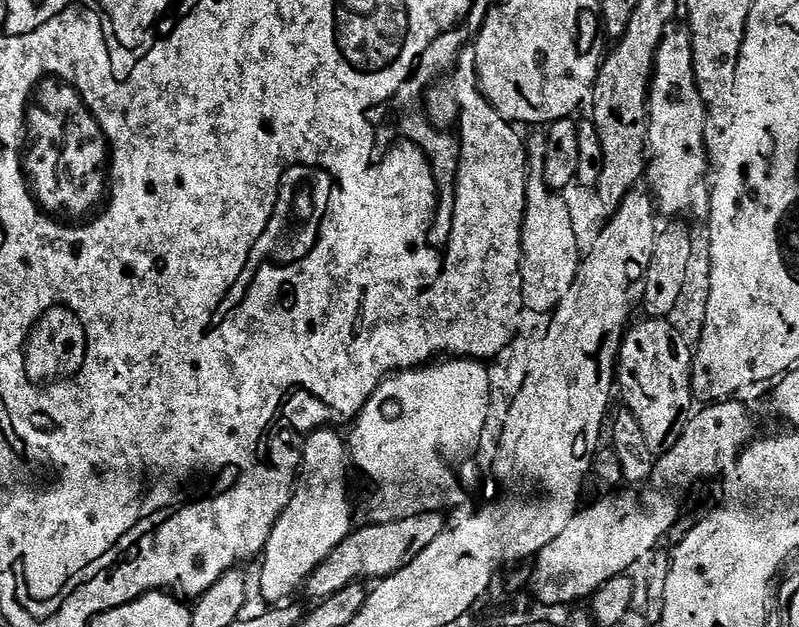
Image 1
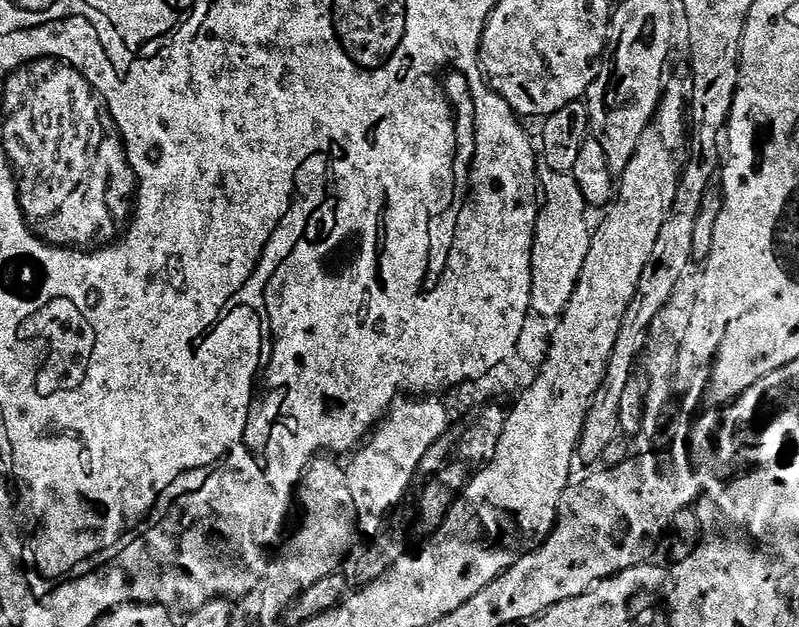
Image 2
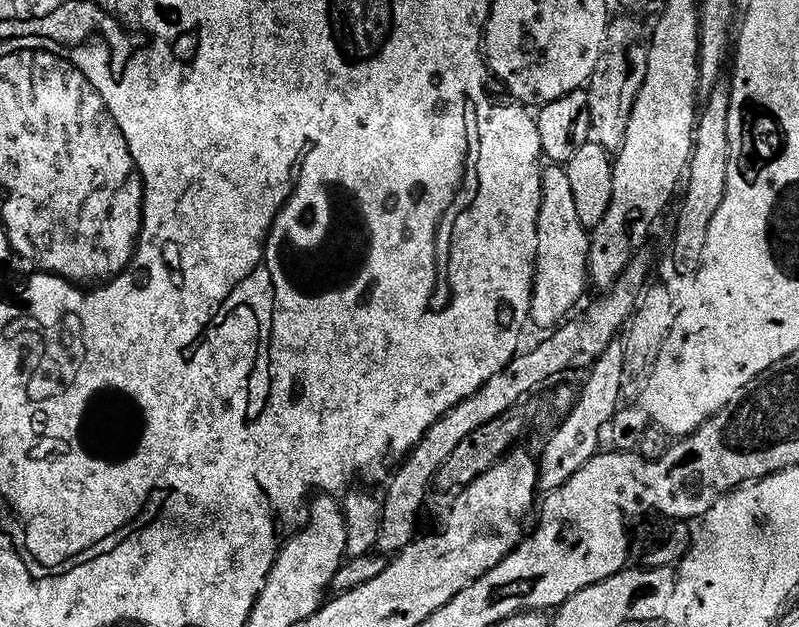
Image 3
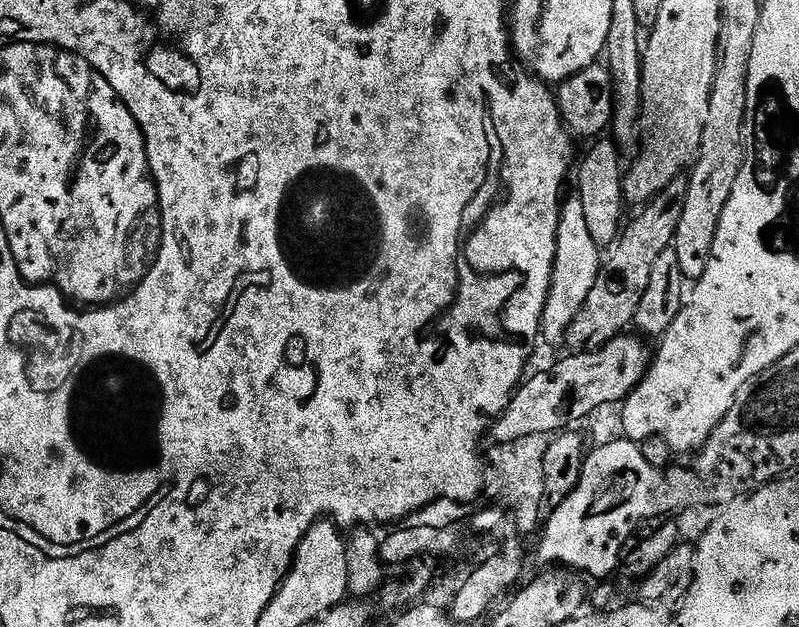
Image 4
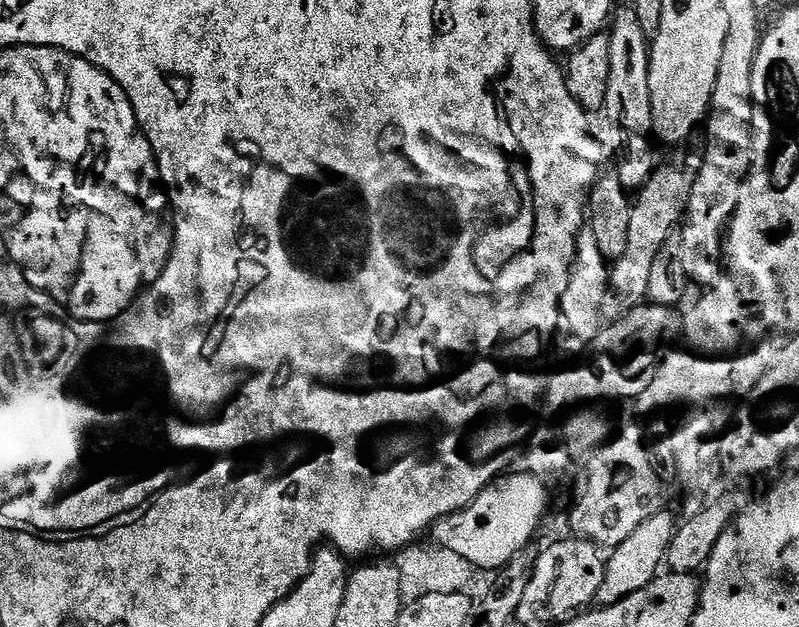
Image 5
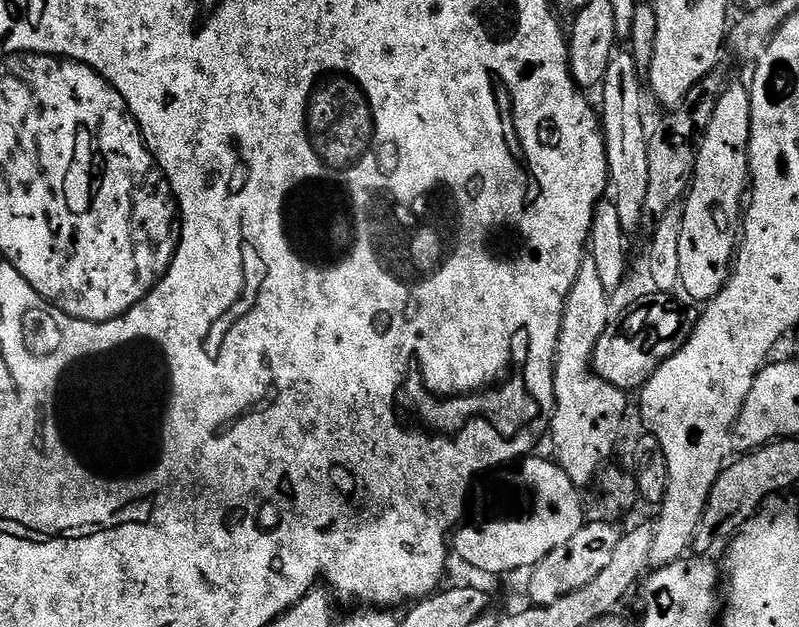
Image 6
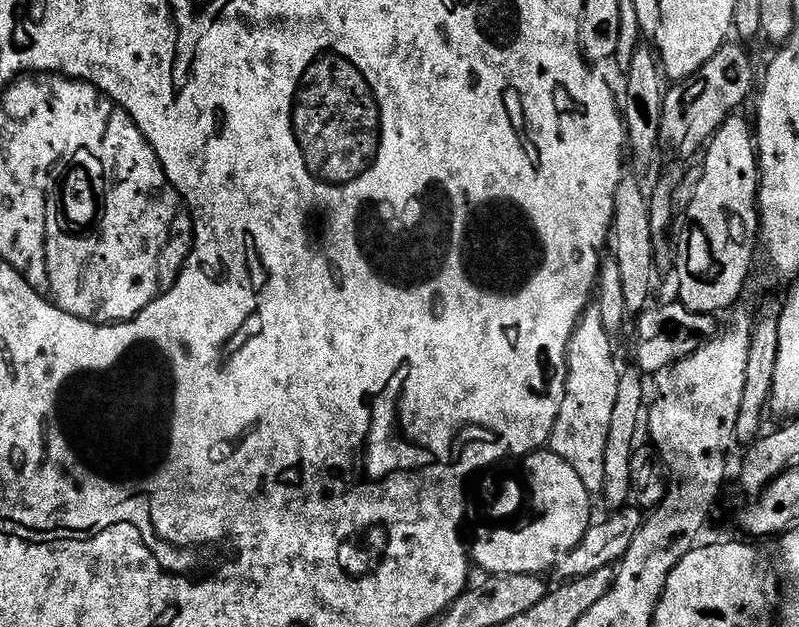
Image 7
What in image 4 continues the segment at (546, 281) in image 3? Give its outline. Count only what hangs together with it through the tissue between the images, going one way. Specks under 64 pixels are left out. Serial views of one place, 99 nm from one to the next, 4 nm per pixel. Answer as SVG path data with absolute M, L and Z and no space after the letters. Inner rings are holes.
M579 195L563 201L560 209L560 221L558 222L558 234L556 235L556 257L554 258L554 270L550 290L546 298L544 313L540 319L541 329L553 332L554 335L563 337L567 333L570 322L578 318L578 310L590 298L590 290L594 290L594 282L600 273L602 263L602 250L590 238L590 230L586 230L586 214L582 211L582 202Z

